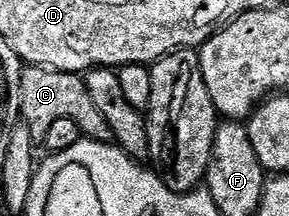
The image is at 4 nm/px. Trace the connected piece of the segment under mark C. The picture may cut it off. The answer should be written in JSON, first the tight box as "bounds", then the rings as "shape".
{"bounds":[20,66,111,142],"shape":[[[27,66],[21,76],[20,115],[25,119],[31,136],[42,140],[53,120],[73,120],[79,126],[80,135],[93,142],[111,142],[111,129],[105,116],[97,112],[93,99],[89,97],[87,83],[78,74],[66,74],[60,70],[46,70],[43,66]]]}

